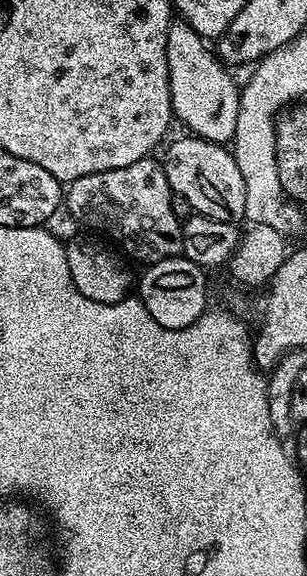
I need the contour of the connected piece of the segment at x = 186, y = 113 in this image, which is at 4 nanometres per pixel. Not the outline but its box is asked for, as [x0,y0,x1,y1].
[166,20,240,144]

